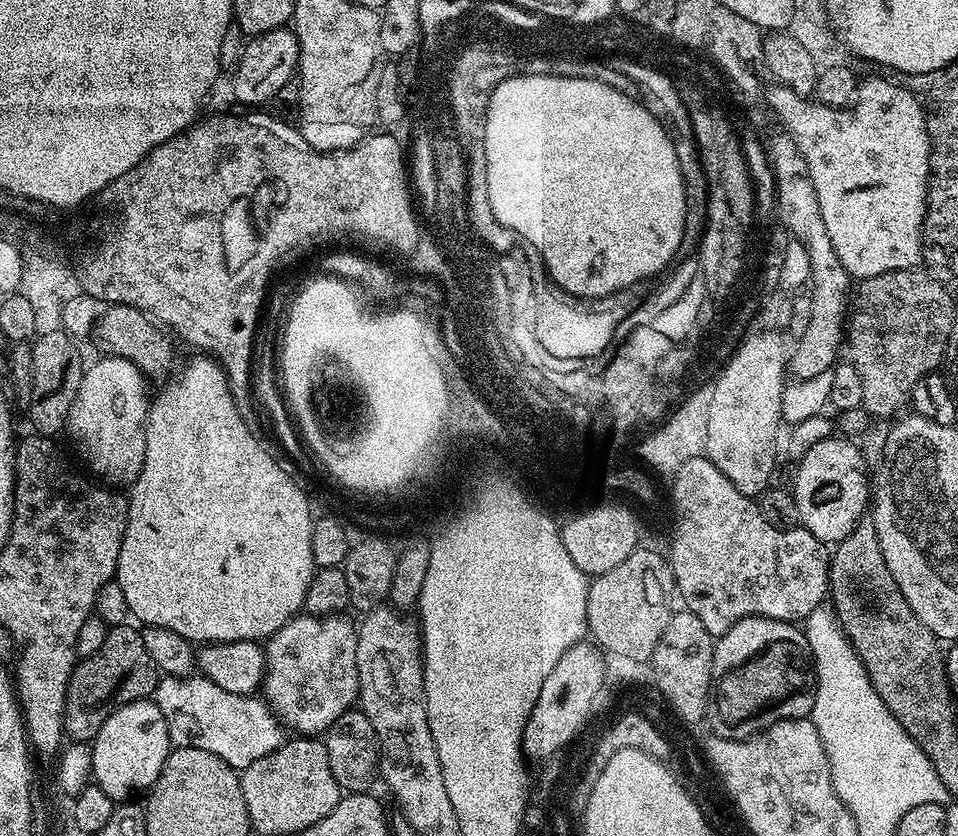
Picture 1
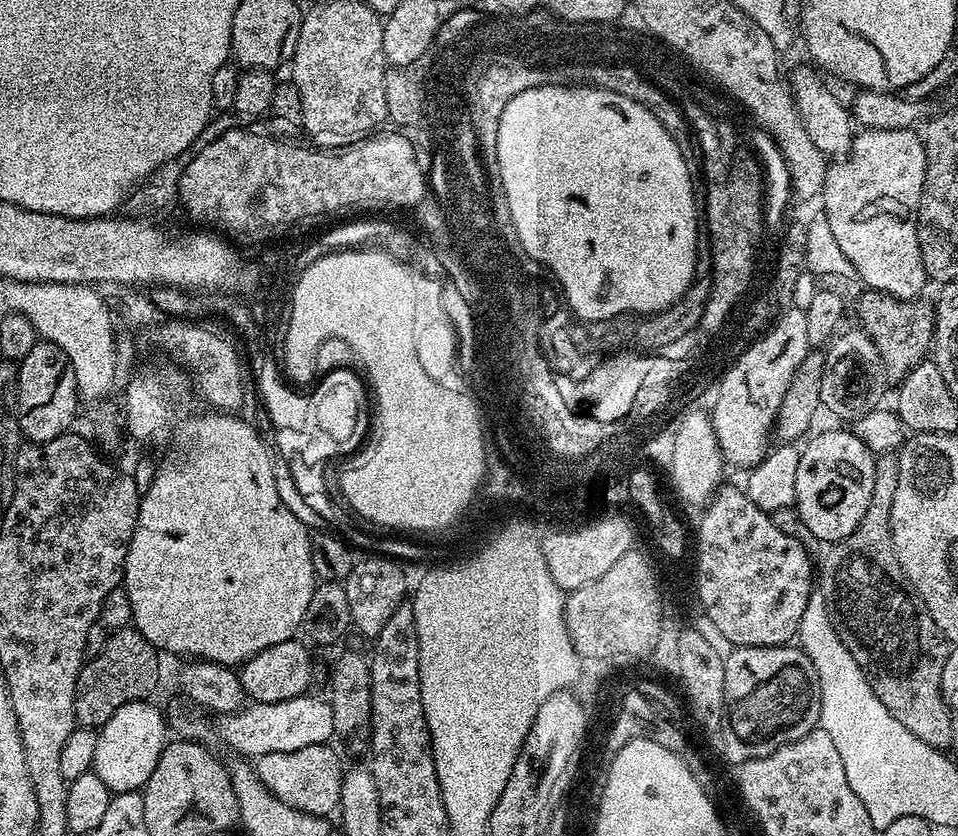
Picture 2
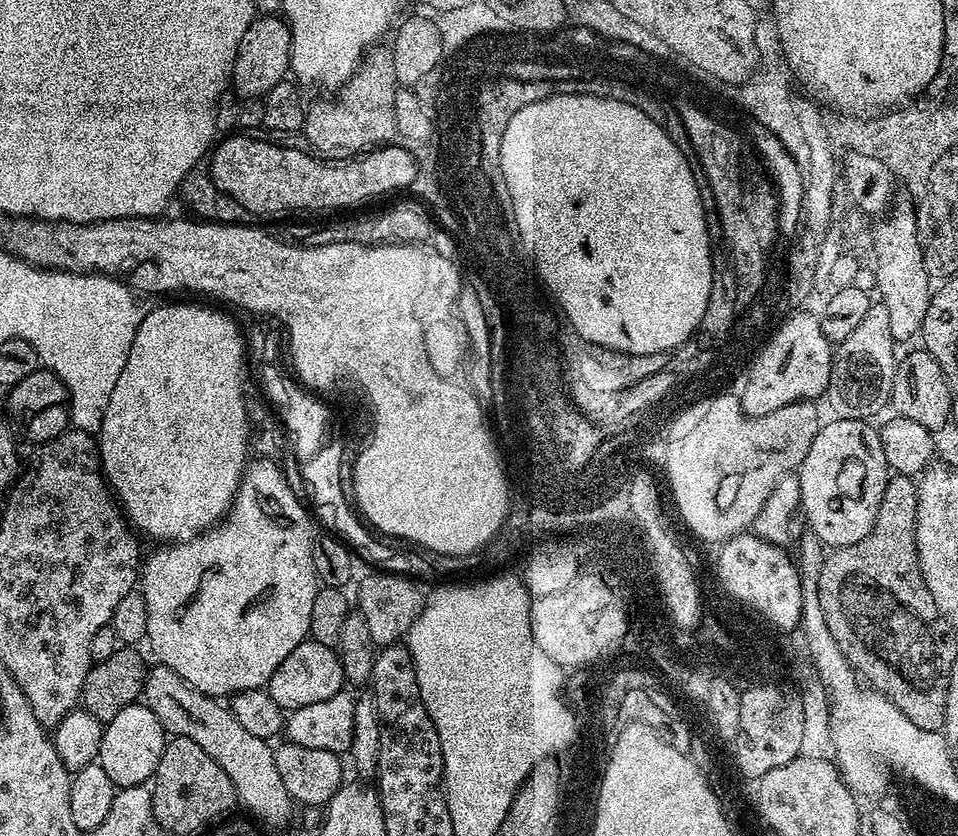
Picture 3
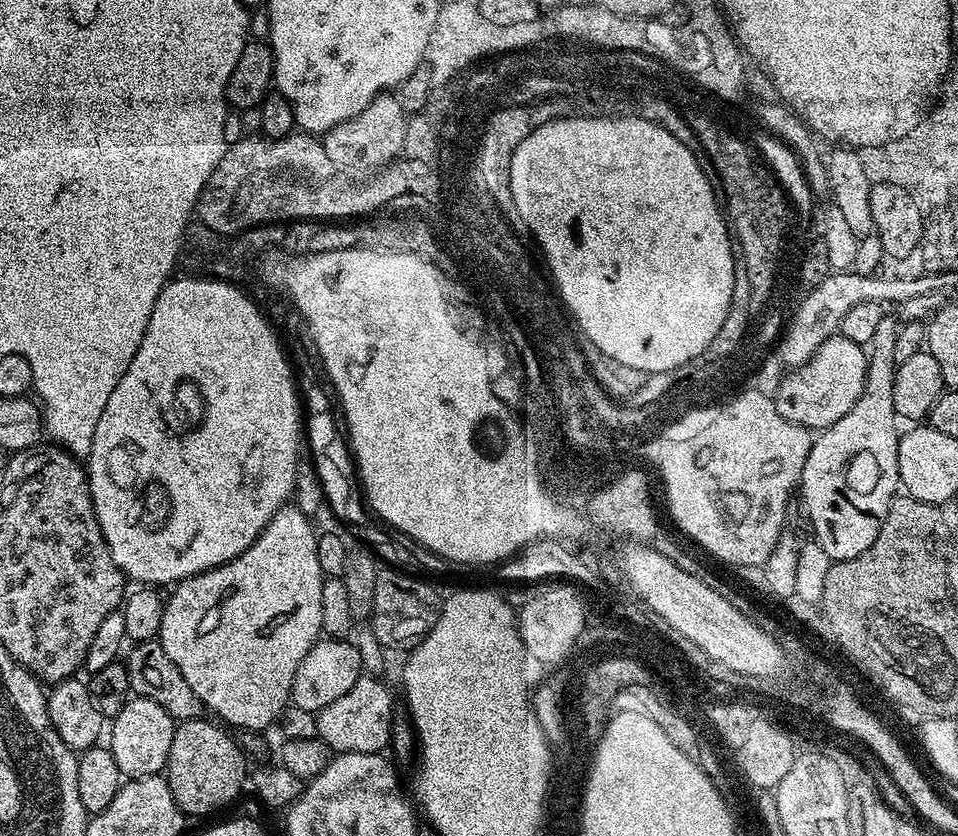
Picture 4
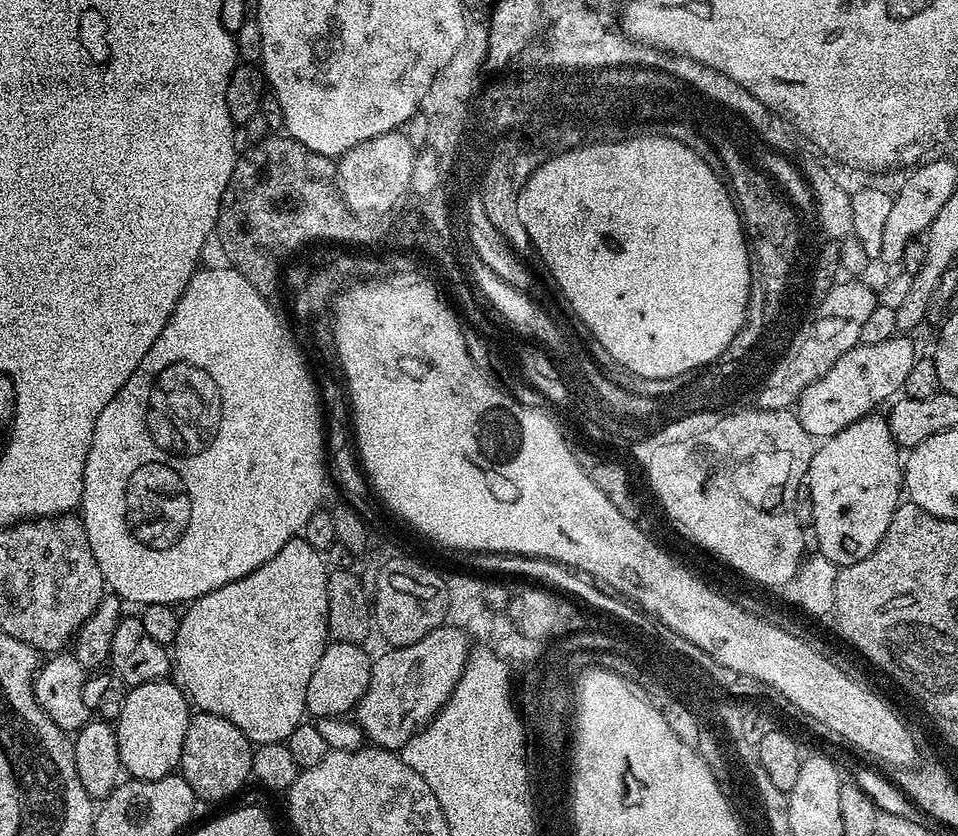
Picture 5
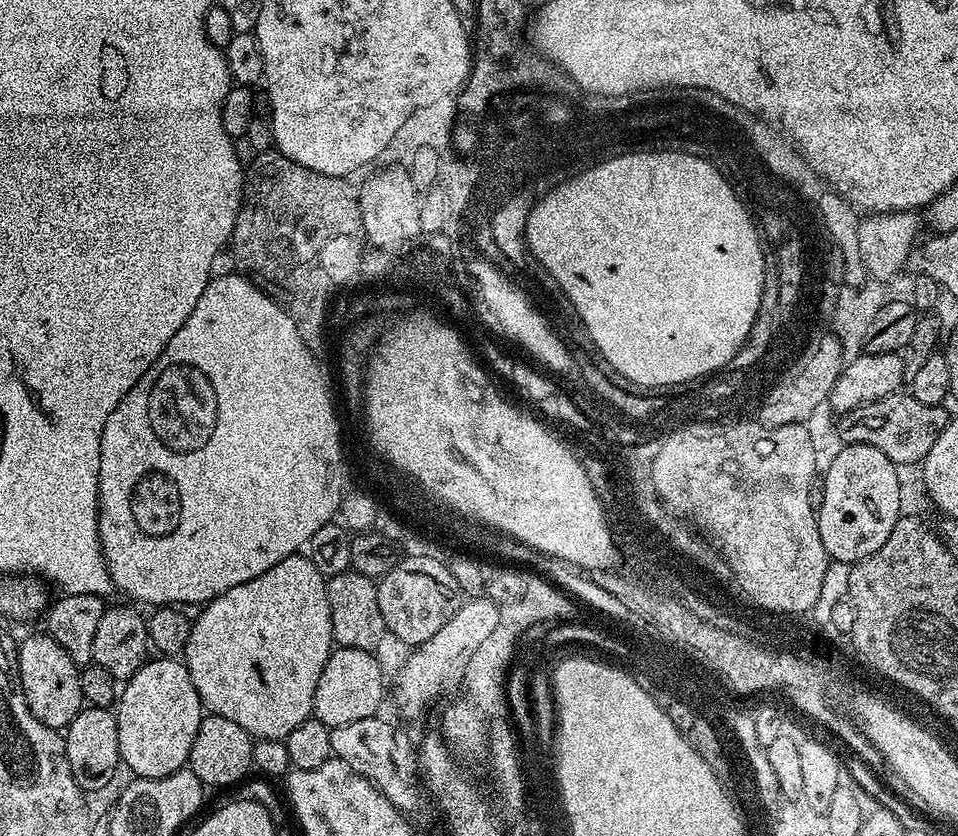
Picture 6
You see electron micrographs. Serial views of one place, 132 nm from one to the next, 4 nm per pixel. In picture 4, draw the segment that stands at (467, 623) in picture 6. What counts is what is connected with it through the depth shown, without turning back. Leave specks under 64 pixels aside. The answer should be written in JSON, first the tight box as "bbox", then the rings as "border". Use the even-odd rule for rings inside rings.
{"bbox":[315,674,394,753],"border":[[[362,674],[354,686],[342,698],[330,702],[322,711],[315,713],[316,735],[333,753],[378,752],[389,747],[394,731],[392,720],[392,692],[375,675]]]}

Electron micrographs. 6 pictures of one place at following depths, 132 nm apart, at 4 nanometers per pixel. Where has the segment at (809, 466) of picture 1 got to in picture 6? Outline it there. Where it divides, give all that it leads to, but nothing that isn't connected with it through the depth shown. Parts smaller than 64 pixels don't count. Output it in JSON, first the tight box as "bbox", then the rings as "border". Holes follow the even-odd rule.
{"bbox":[816,444,902,566],"border":[[[844,444],[841,449],[823,473],[824,493],[816,521],[829,557],[851,566],[874,554],[896,529],[902,515],[900,476],[898,465],[874,446]]]}

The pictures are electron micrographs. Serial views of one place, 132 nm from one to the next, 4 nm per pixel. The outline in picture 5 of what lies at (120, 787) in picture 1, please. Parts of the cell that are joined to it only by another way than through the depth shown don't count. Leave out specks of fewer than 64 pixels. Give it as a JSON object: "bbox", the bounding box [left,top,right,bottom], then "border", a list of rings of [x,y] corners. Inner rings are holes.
{"bbox":[114,679,190,780],"border":[[[171,679],[151,680],[127,689],[122,714],[114,722],[118,738],[118,754],[121,769],[133,780],[157,780],[173,775],[180,767],[182,742],[186,738],[186,730],[190,719],[190,701],[179,683]]]}

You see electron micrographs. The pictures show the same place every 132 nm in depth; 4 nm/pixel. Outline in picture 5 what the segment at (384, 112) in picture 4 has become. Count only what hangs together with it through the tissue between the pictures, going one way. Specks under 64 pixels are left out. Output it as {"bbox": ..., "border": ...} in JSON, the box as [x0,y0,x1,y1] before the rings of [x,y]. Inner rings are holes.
{"bbox":[336,130,411,211],"border":[[[401,130],[378,134],[366,142],[358,142],[350,150],[343,152],[336,160],[336,167],[344,176],[344,188],[353,208],[370,211],[388,209],[394,205],[397,196],[404,191],[411,172],[411,148]]]}

